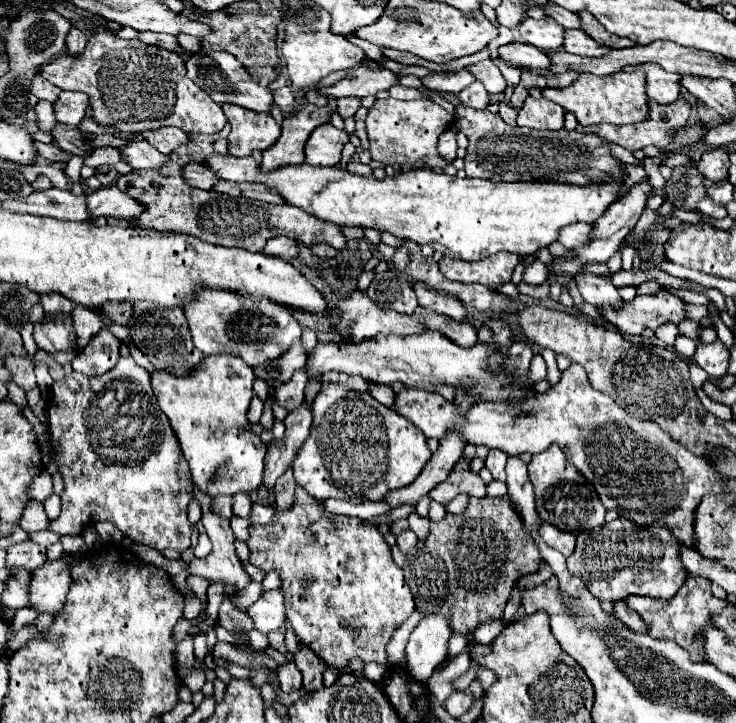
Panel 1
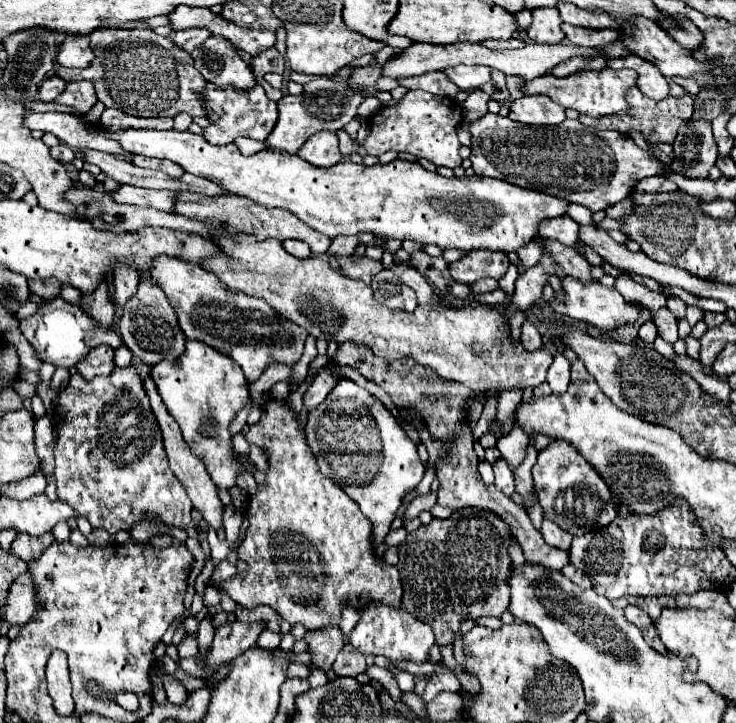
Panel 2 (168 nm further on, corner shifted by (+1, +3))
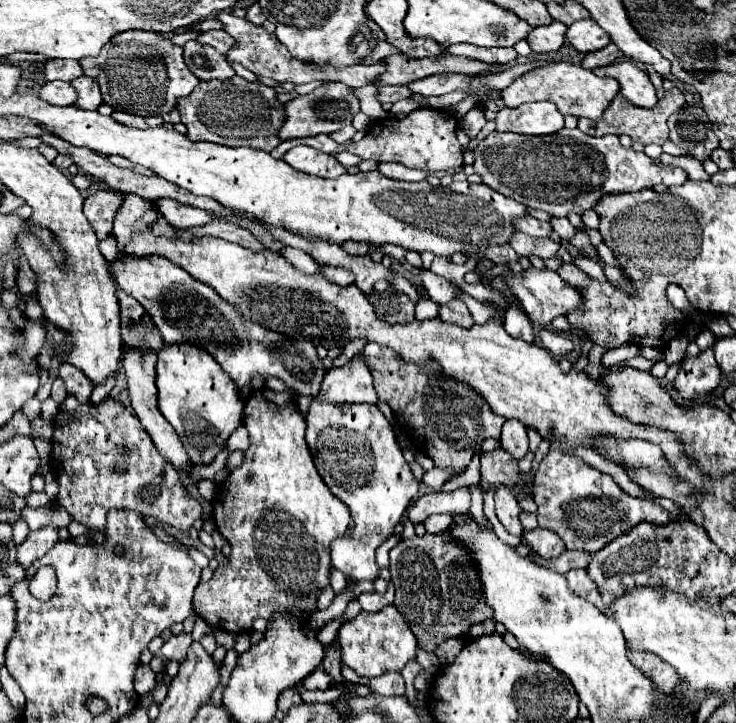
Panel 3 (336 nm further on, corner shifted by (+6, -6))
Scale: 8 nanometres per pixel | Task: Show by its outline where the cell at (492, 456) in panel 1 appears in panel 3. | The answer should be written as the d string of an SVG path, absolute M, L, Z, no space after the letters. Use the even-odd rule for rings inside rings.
M498 486L496 488L498 492L494 492L494 502L496 502L496 516L498 520L504 524L504 528L514 534L514 536L520 536L522 534L522 526L520 526L520 520L518 520L518 514L520 514L520 506L512 494L512 490L508 486Z

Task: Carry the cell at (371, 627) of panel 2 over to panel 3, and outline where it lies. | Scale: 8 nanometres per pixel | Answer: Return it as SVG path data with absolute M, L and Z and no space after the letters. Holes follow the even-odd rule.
M392 604L384 606L378 612L362 610L356 618L342 624L338 630L338 642L342 650L342 660L358 676L368 676L368 678L378 676L386 670L400 672L410 660L416 660L416 652L418 652L418 642L410 626L406 626L404 618Z

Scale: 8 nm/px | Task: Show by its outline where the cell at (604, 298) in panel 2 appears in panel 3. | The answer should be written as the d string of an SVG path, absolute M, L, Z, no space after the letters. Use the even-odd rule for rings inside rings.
M530 268L522 276L510 274L510 276L506 276L506 286L510 288L510 292L514 292L514 296L520 298L520 302L522 302L524 312L528 314L528 318L536 326L542 326L542 328L546 328L556 316L568 314L570 310L576 310L576 308L580 308L584 304L582 292L576 286L564 282L556 272L552 272L548 268L544 268L544 270Z

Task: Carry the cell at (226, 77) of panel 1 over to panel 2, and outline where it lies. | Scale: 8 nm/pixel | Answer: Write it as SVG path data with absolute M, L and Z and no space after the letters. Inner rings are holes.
M211 35L199 47L195 47L191 57L195 59L197 71L217 87L233 85L237 89L249 89L251 85L257 85L249 65L223 37Z

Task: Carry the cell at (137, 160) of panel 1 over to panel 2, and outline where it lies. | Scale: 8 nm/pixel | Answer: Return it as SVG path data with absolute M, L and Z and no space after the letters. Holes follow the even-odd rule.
M27 113L23 123L29 129L39 129L39 131L47 131L53 133L59 141L71 145L73 149L85 151L85 149L97 149L97 151L105 151L111 153L115 157L123 157L125 151L119 143L107 139L103 135L103 131L95 131L95 129L87 129L83 123L79 123L77 117L69 115L69 113Z

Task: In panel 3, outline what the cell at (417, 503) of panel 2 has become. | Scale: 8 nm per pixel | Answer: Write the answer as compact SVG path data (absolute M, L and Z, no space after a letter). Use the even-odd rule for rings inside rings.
M458 488L454 492L428 492L412 504L408 510L408 518L412 524L424 522L430 514L452 514L470 508L470 490Z

